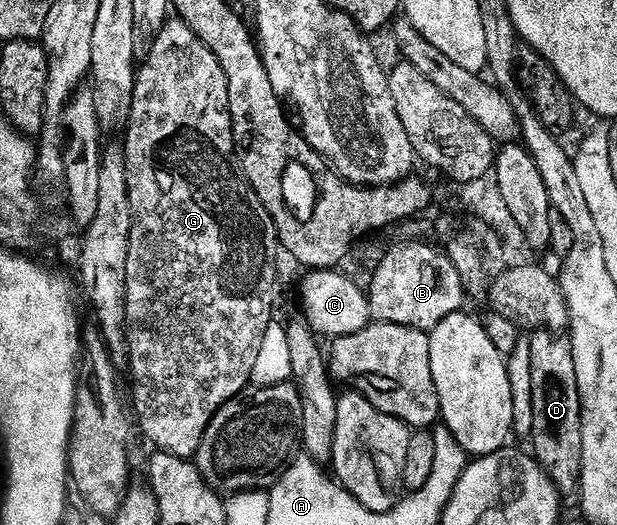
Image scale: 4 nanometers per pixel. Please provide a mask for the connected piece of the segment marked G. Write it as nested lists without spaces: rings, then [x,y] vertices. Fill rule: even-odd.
[[[182,20],[168,21],[158,35],[159,47],[151,58],[151,71],[147,74],[147,87],[143,84],[135,88],[135,109],[133,127],[135,139],[131,150],[135,153],[135,163],[129,169],[129,193],[131,208],[135,211],[135,223],[131,229],[129,244],[129,264],[127,265],[127,316],[151,338],[132,337],[129,342],[129,371],[143,385],[143,390],[135,394],[133,414],[138,429],[155,445],[156,451],[172,454],[178,458],[194,459],[203,447],[211,422],[220,413],[226,402],[231,402],[247,385],[253,382],[253,364],[257,364],[257,352],[265,340],[265,332],[273,324],[271,309],[275,306],[275,277],[279,274],[279,254],[281,243],[273,216],[261,204],[257,192],[243,175],[236,154],[235,129],[231,119],[229,100],[229,80],[209,47],[191,31]]]

